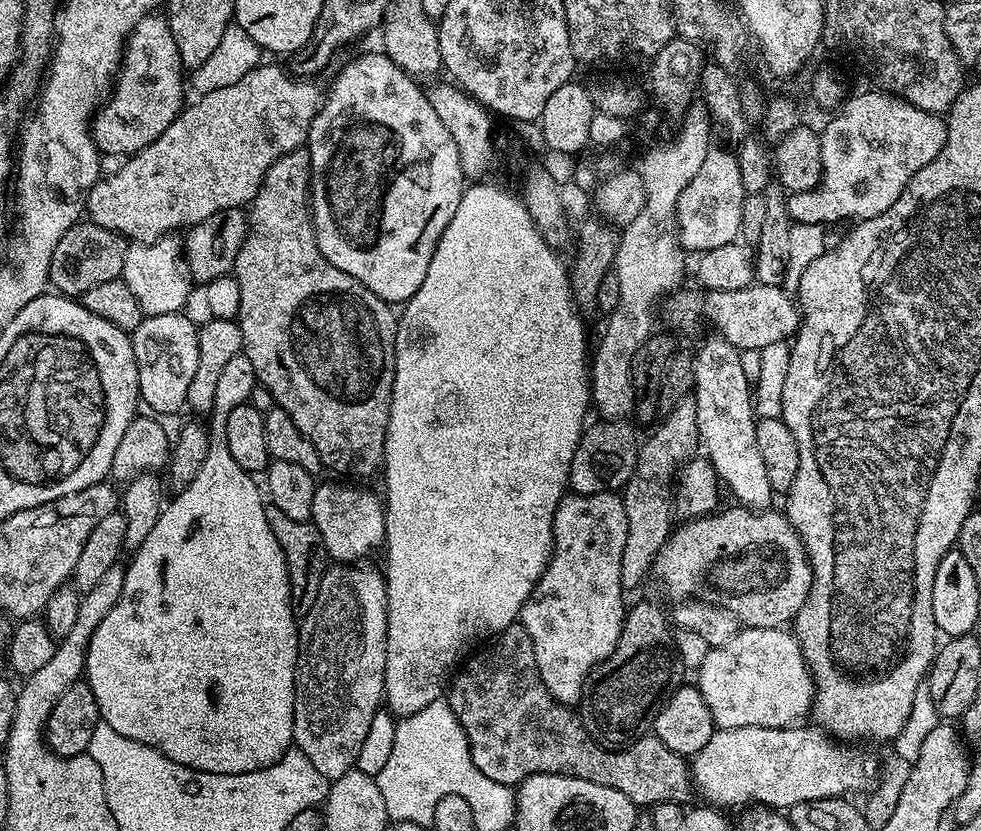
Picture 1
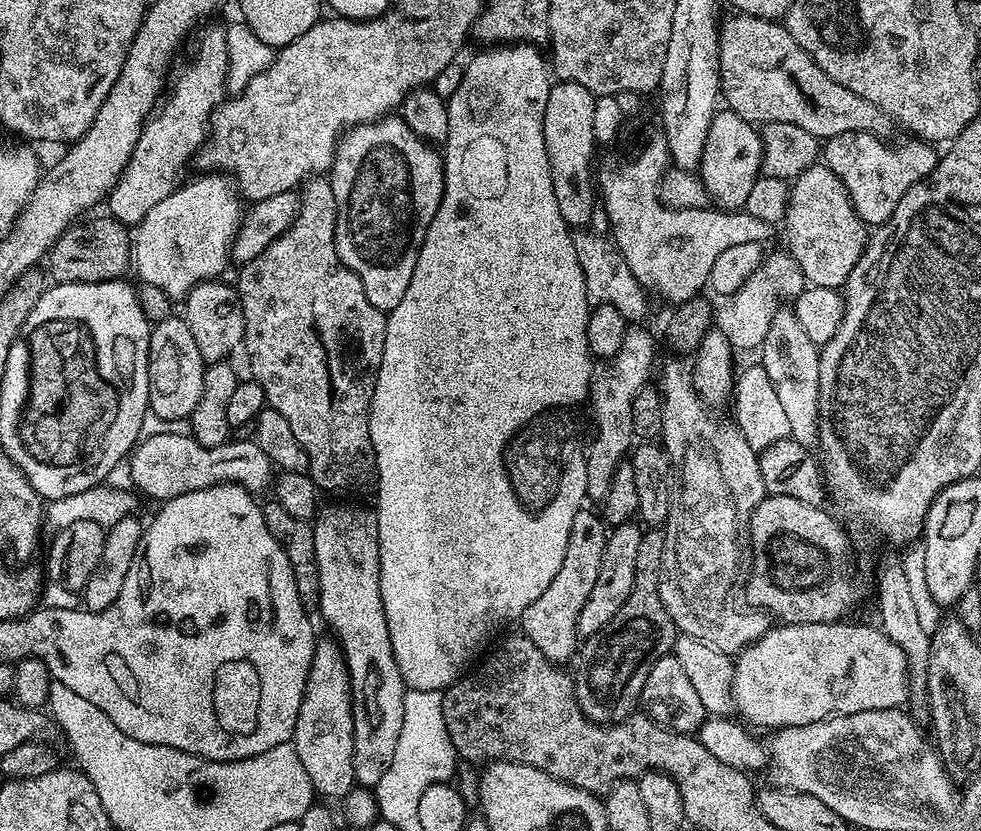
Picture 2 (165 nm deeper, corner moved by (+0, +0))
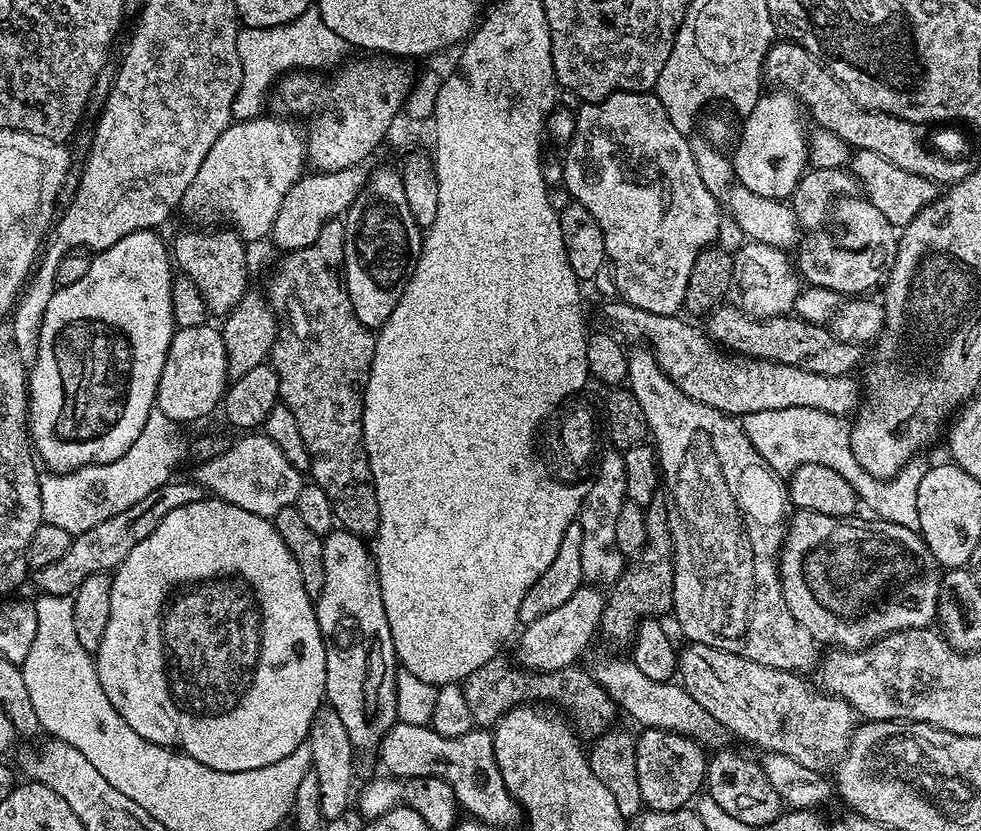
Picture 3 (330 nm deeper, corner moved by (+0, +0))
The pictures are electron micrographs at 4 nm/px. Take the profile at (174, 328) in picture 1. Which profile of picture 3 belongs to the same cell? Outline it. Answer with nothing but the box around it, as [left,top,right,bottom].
[155,323,230,426]

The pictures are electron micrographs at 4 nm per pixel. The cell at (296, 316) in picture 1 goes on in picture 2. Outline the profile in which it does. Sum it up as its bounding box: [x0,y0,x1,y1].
[234,174,388,492]

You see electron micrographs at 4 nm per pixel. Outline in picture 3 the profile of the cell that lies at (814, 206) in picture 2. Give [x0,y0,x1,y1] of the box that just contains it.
[798,194,898,294]

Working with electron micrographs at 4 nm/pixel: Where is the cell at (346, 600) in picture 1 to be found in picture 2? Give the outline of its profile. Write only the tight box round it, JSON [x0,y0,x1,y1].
[294,639,354,798]

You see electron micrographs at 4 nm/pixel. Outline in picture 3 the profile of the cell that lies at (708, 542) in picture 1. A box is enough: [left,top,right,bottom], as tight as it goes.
[780,511,942,650]

